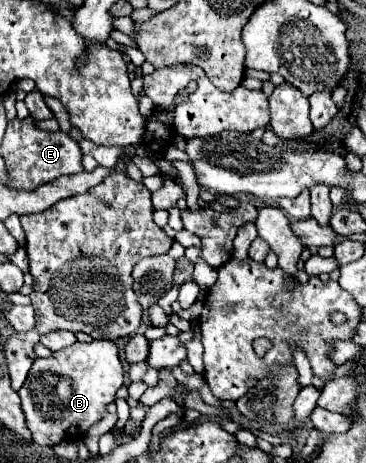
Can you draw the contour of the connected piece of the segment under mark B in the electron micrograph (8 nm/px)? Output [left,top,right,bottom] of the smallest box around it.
[18,340,124,446]

